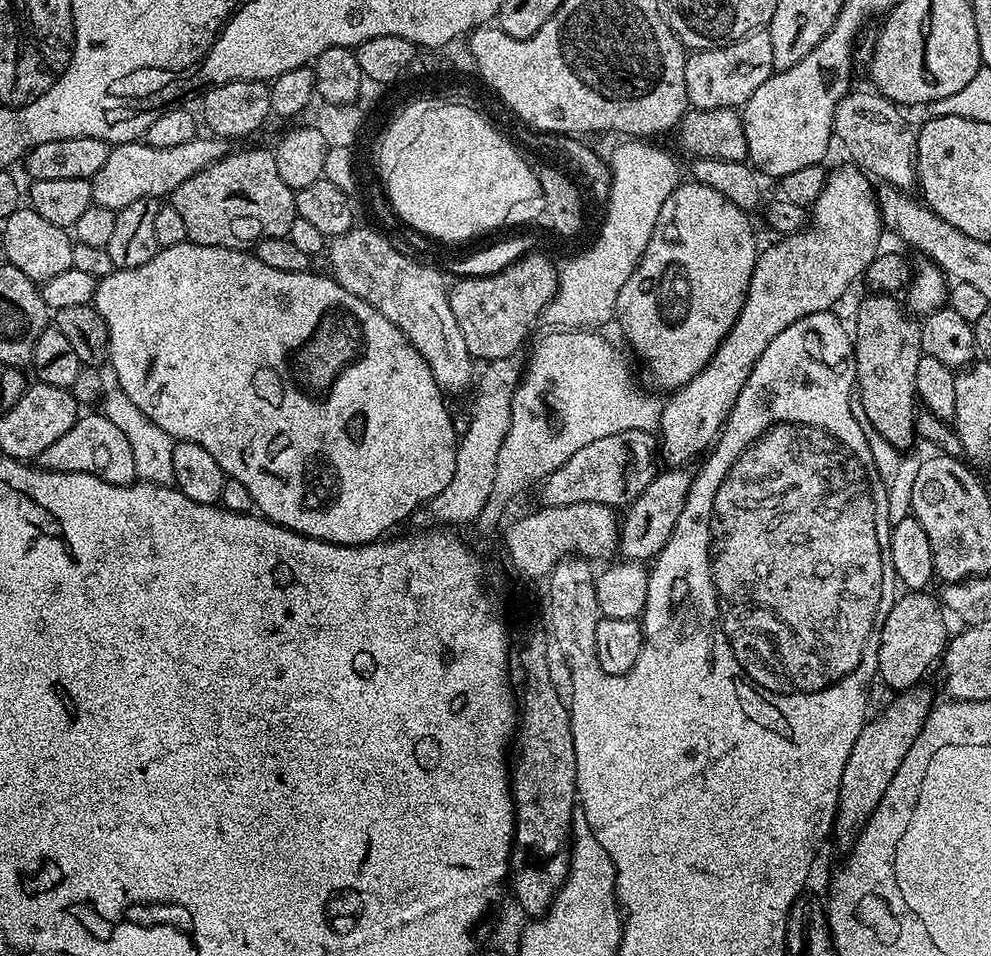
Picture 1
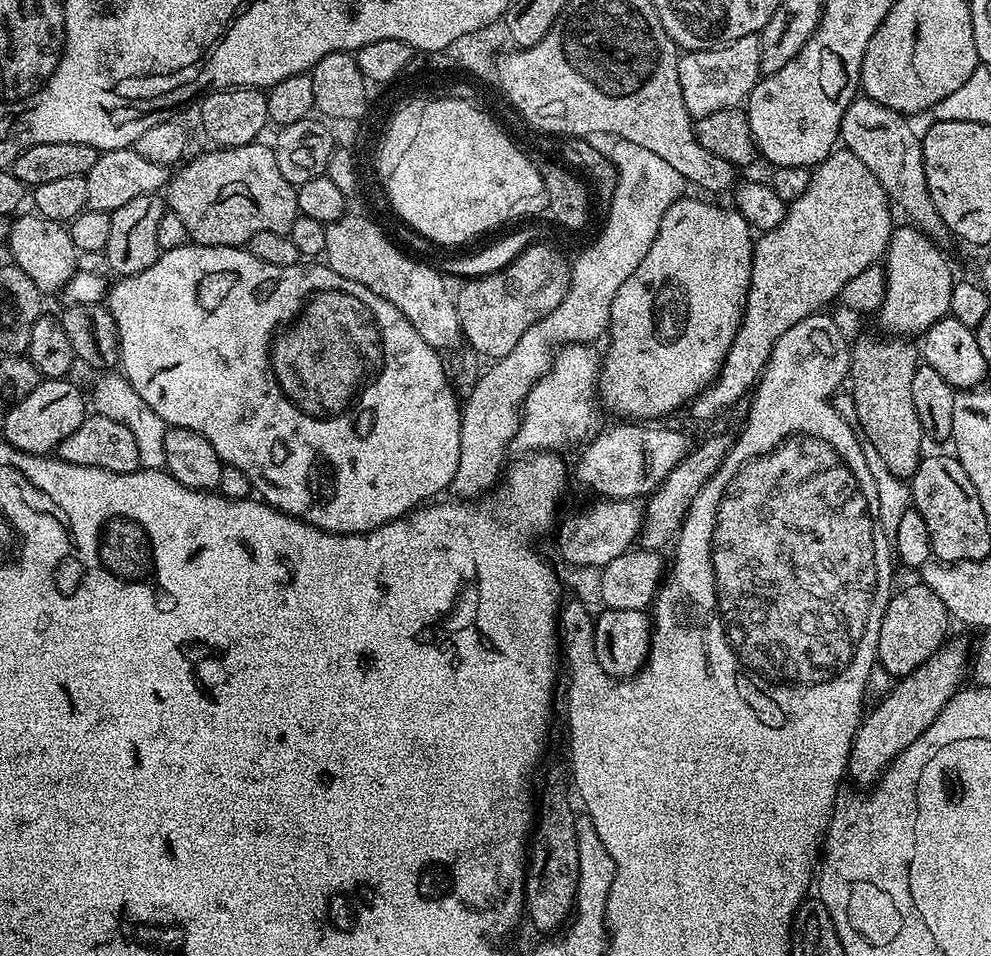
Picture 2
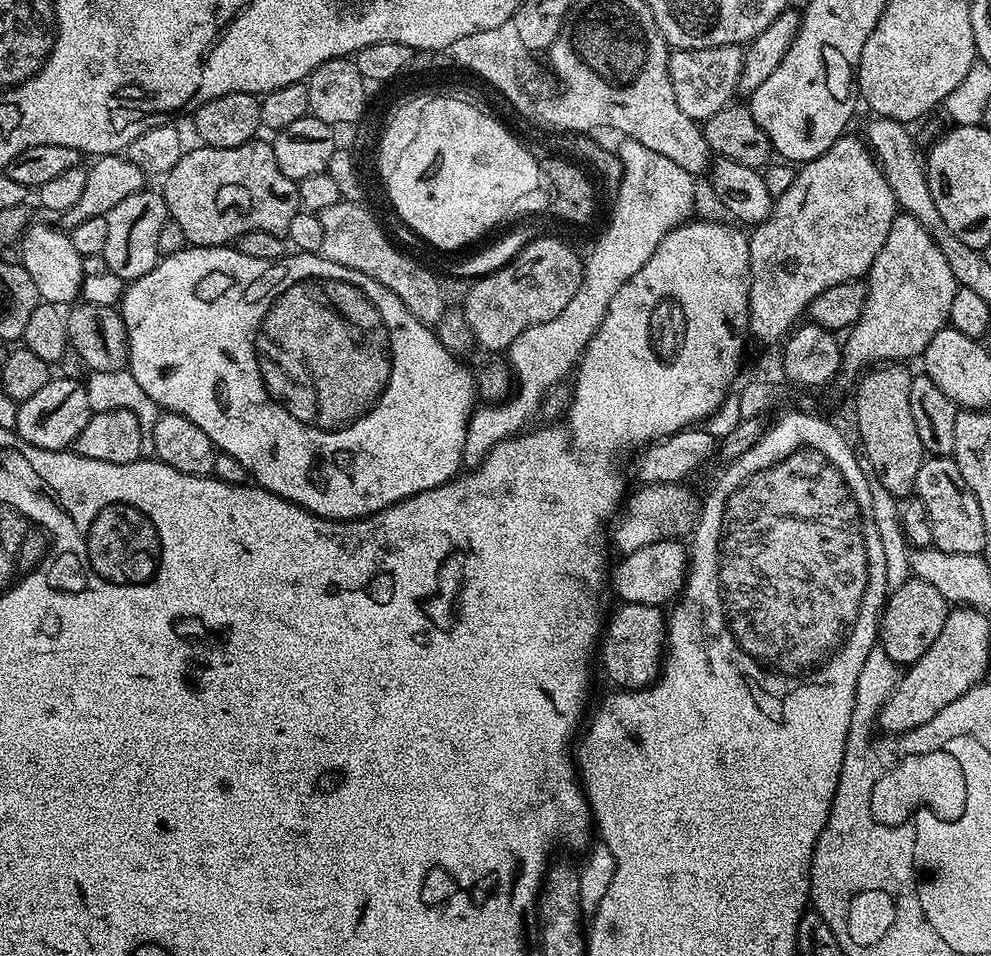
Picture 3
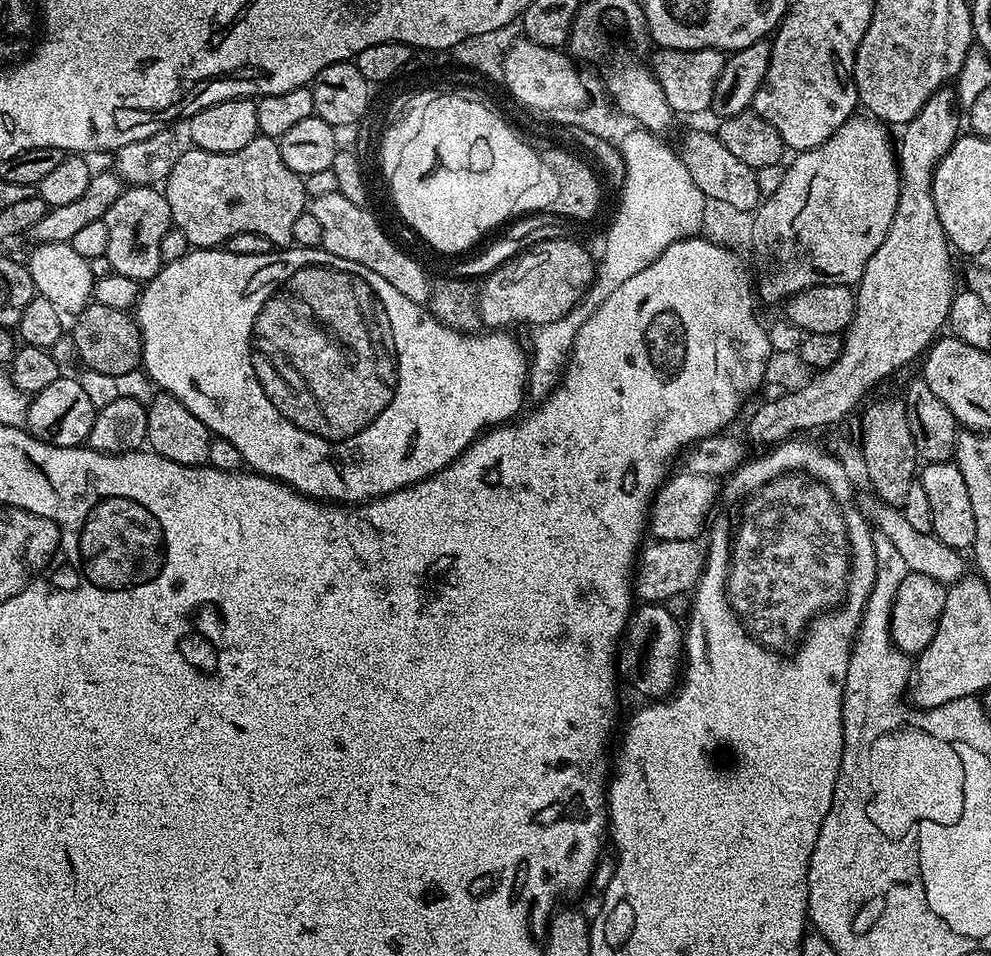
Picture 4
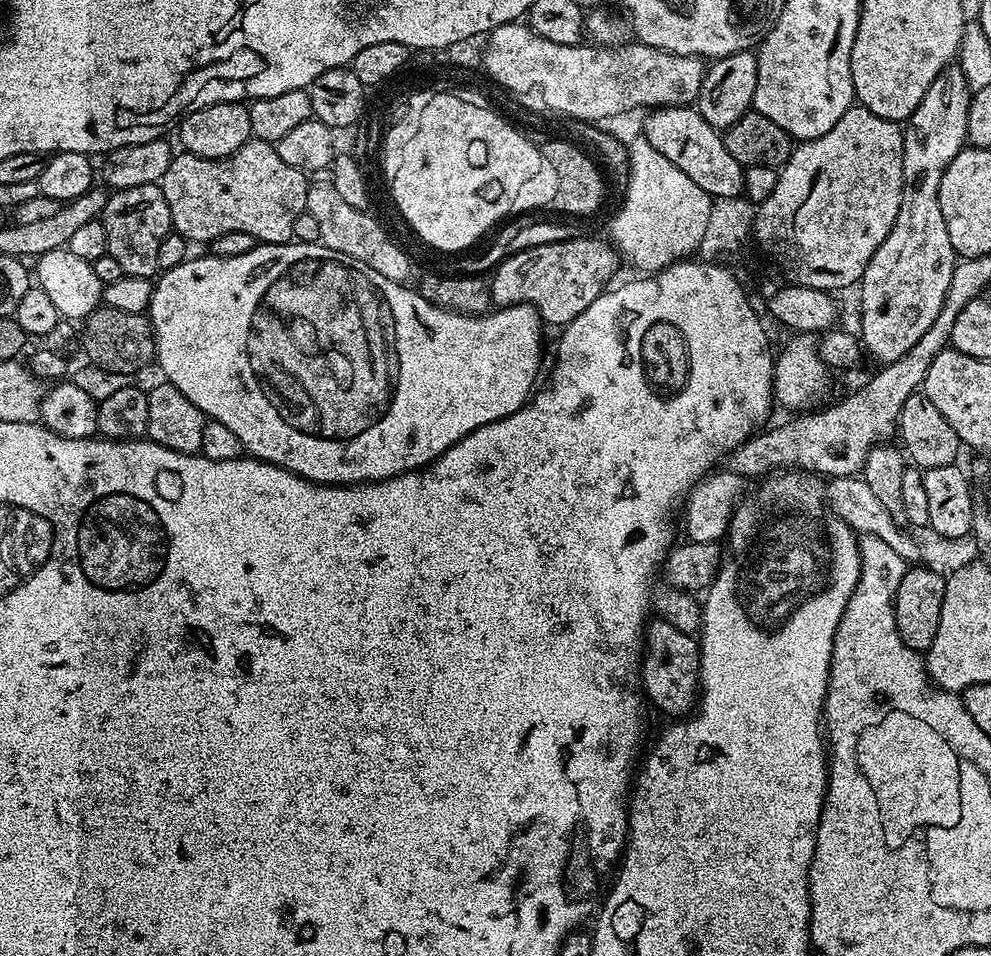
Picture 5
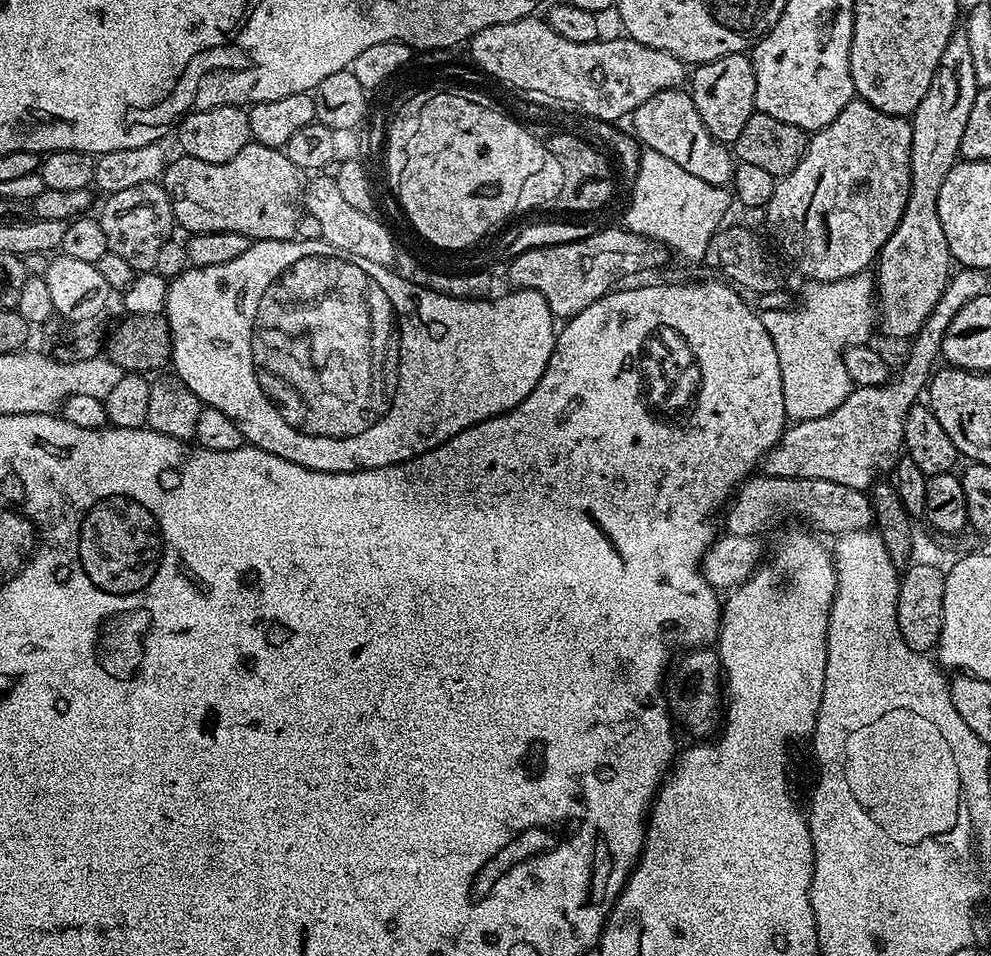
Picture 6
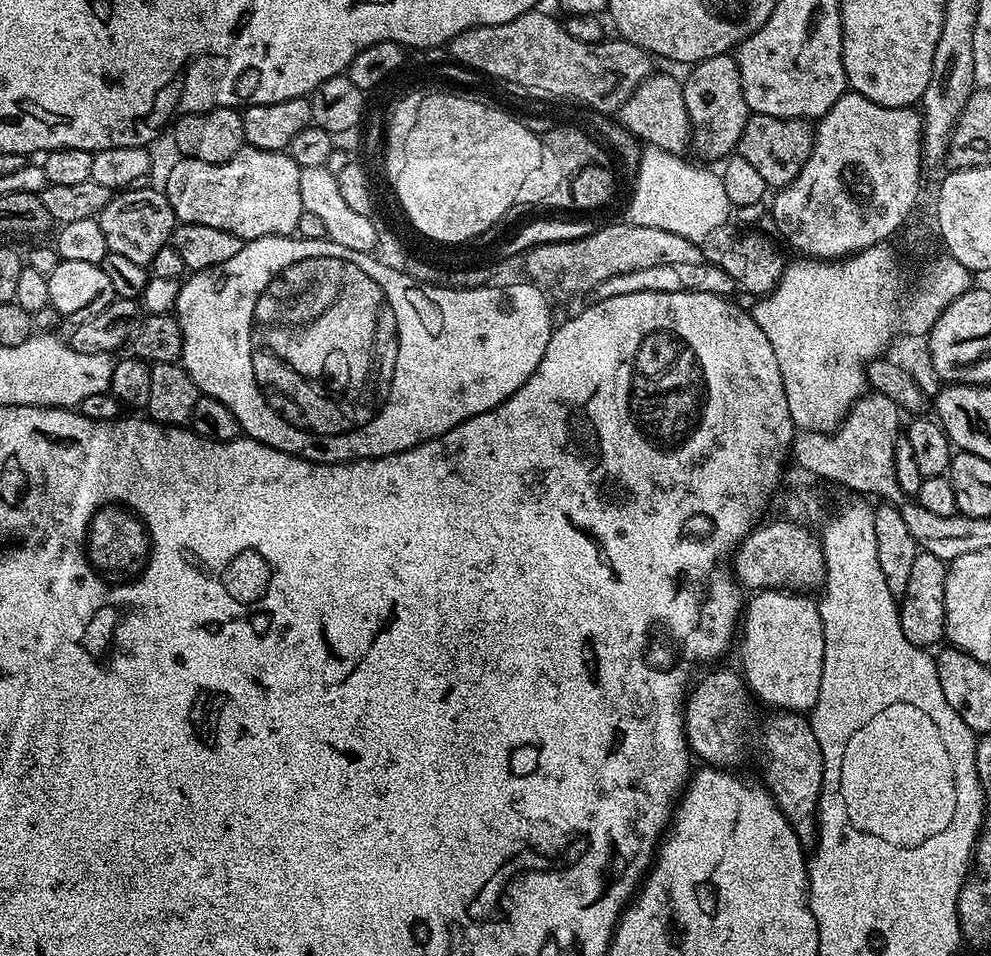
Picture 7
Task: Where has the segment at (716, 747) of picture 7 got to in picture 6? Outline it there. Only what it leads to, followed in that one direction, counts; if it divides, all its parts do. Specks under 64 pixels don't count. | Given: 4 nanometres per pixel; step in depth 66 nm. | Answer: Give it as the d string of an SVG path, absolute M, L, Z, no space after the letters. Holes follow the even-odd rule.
M708 646L685 651L681 656L684 657L680 661L677 659L671 665L666 676L664 699L668 702L668 711L671 712L673 721L679 727L681 724L690 735L696 736L692 738L711 737L722 720L720 657Z

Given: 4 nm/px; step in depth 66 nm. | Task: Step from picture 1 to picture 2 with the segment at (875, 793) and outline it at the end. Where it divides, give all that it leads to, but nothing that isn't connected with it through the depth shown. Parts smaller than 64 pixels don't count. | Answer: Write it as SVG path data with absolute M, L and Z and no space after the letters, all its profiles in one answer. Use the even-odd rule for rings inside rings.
M945 642L940 645L940 649L930 658L926 658L926 662L922 662L922 666L918 666L918 670L914 670L910 674L899 677L895 681L896 684L888 692L888 697L877 706L876 709L869 711L867 715L861 719L858 730L854 734L854 742L852 749L848 755L847 779L853 780L853 785L864 786L860 784L868 784L872 786L883 776L888 765L898 758L898 754L902 754L902 750L906 750L906 746L910 746L925 730L934 722L934 718L938 718L938 714L942 714L942 710L946 706L946 702L950 702L950 698L955 692L959 692L965 683L964 672L970 668L970 652L963 648L960 644L951 644Z

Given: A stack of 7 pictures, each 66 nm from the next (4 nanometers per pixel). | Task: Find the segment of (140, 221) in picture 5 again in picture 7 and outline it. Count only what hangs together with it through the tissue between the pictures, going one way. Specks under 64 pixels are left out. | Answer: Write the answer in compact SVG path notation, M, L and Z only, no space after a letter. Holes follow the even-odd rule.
M133 186L117 191L111 202L100 211L98 219L109 252L122 254L122 258L130 258L130 262L148 266L158 250L169 247L178 221L163 191L159 187L144 187Z

